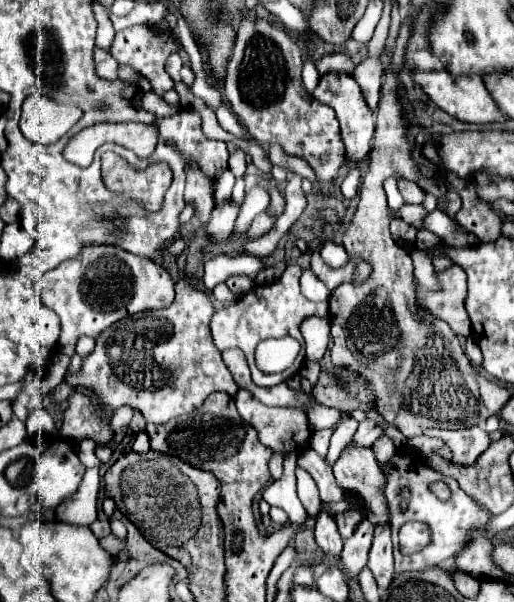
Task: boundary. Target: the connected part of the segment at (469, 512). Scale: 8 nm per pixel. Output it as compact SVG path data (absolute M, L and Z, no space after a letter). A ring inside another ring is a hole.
M400 449L400 453L396 453L386 465L382 465L382 469L386 471L386 477L388 477L388 485L386 485L386 497L390 501L390 527L392 527L392 541L394 541L394 563L396 563L396 573L404 573L404 571L426 571L430 567L436 567L440 565L442 561L450 559L450 557L456 557L466 545L468 545L468 539L470 539L470 533L472 531L482 531L486 533L486 525L488 525L488 519L492 517L488 509L480 507L470 495L466 495L458 483L434 469L428 469L424 465L424 461L420 461L418 455L406 451L406 449ZM436 481L444 481L448 487L450 487L450 499L448 501L440 501L432 491L430 491L430 485L436 483ZM408 489L410 491L410 511L400 511L400 493ZM406 521L422 521L430 527L432 531L432 543L422 549L420 553L416 555L410 555L410 557L404 557L398 549L398 531L400 527L406 523Z

